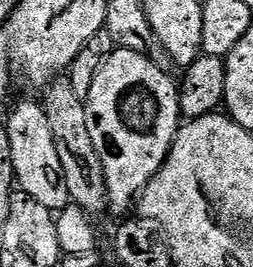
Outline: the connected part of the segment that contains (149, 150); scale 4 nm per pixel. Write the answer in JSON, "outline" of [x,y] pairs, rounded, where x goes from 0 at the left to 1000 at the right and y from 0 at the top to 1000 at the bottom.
{"outline":[[[451,180],[423,236],[391,251],[391,281],[375,281],[375,311],[360,311],[360,341],[336,367],[360,536],[375,536],[375,566],[391,566],[391,596],[407,610],[407,655],[435,685],[455,685],[439,768],[451,787],[462,779],[478,798],[530,779],[581,685],[597,685],[605,659],[644,625],[684,547],[684,524],[700,517],[700,491],[723,464],[715,352],[692,303],[668,285],[656,262],[613,251],[613,236],[597,236],[589,213],[549,206],[534,191]]]}

